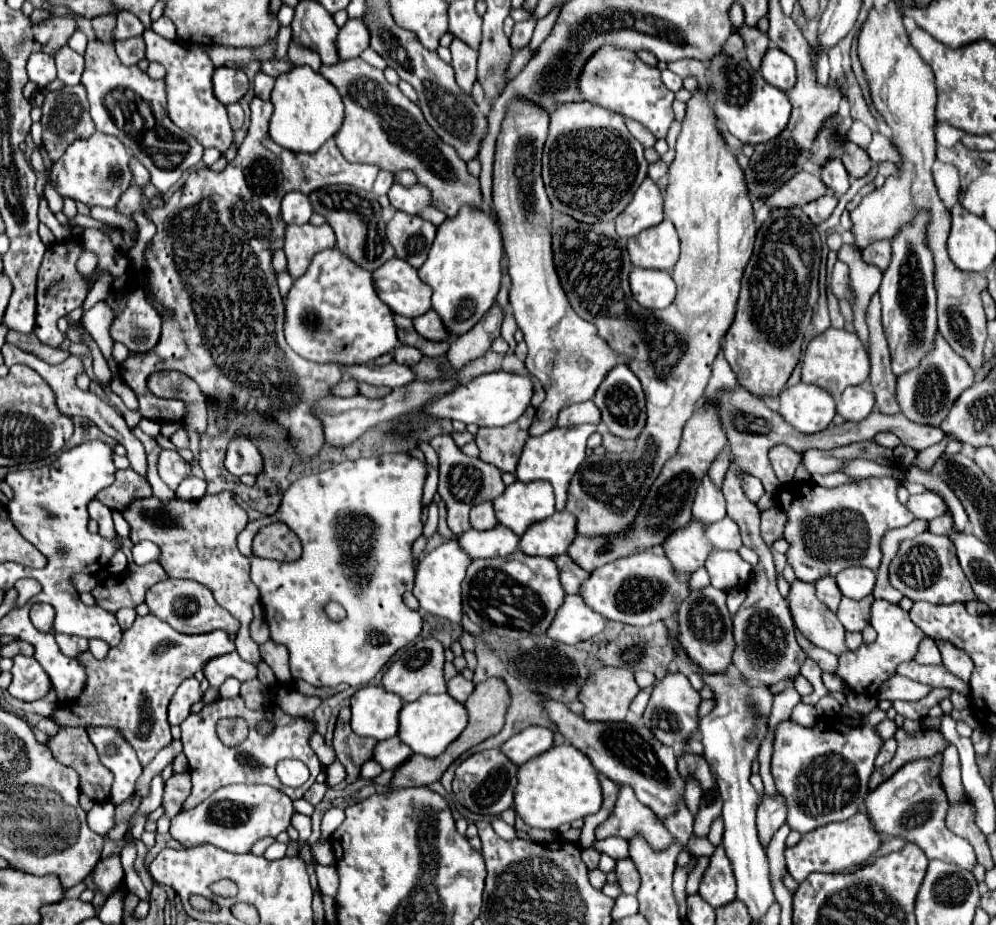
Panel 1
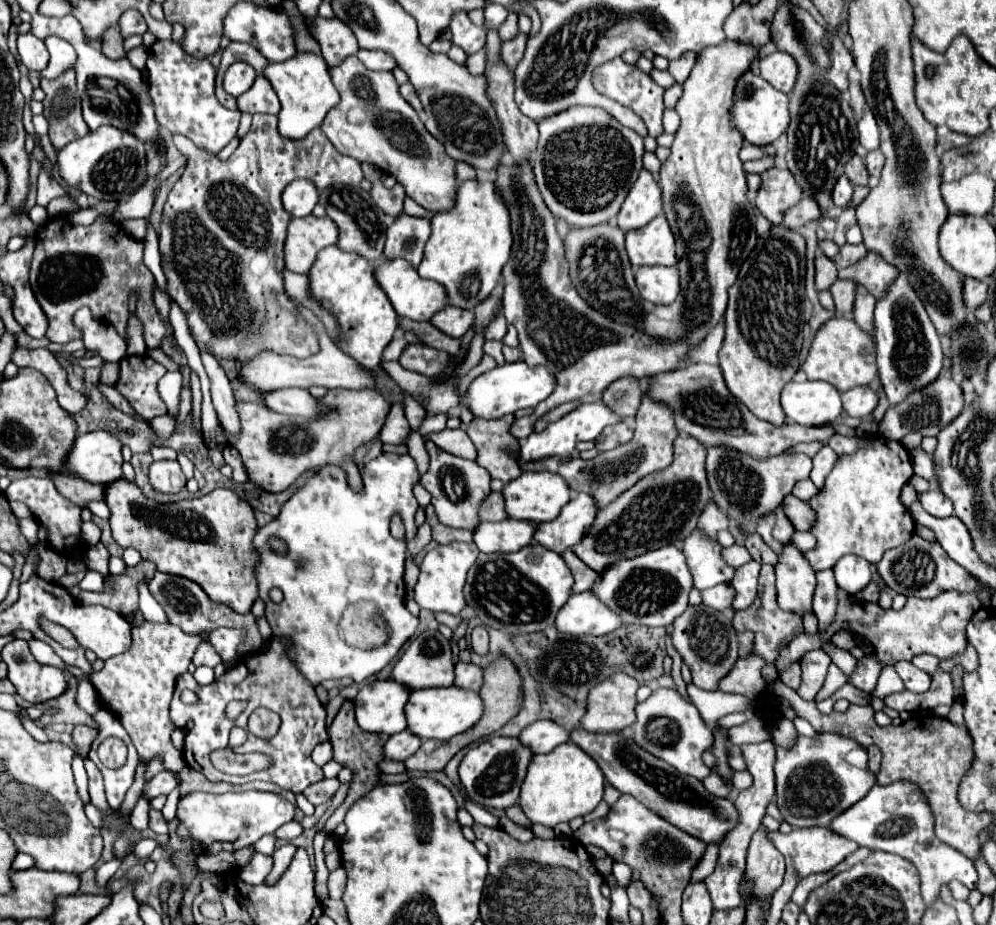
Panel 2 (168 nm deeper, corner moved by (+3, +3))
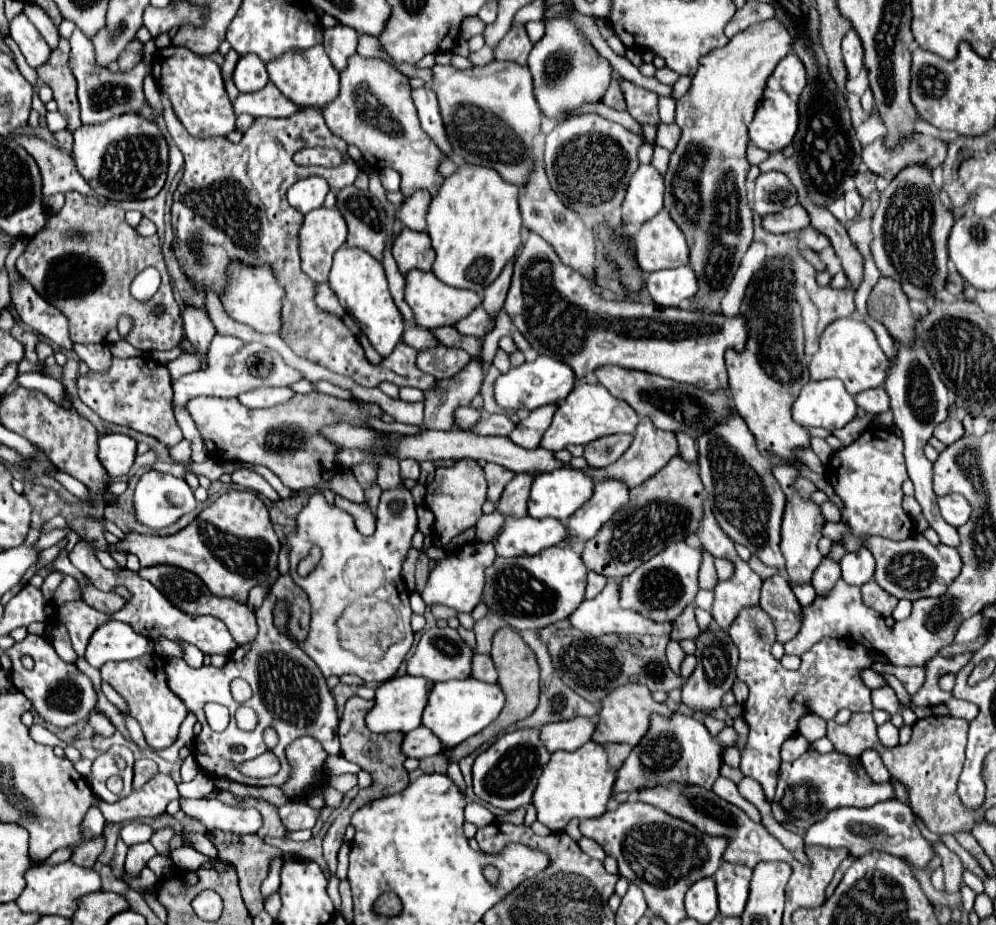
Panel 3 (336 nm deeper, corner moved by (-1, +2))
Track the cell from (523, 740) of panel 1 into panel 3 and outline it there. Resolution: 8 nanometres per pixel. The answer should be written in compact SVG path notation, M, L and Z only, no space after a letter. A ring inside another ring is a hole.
M575 717L569 721L549 723L541 727L541 741L553 751L575 751L591 741L595 733L595 721L591 717Z

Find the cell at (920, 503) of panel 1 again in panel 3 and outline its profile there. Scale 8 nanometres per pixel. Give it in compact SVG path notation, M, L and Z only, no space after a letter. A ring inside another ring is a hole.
M951 493L945 497L939 497L939 507L941 507L941 515L943 519L953 525L953 527L961 527L965 525L965 521L969 521L971 515L971 505L965 497L961 497L959 493Z

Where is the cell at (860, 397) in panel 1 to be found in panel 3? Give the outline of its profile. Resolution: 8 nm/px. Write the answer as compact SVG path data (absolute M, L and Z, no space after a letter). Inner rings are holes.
M883 387L863 391L863 393L855 395L855 401L857 401L857 407L865 409L867 413L885 413L885 411L889 411L889 395L885 393Z

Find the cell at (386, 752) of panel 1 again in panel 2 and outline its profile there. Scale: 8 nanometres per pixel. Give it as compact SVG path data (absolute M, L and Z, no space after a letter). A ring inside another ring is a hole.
M403 730L399 734L393 734L387 742L385 742L385 748L383 748L383 756L385 760L397 760L397 762L403 762L407 760L411 754L415 754L421 746L421 740L411 734L409 730Z

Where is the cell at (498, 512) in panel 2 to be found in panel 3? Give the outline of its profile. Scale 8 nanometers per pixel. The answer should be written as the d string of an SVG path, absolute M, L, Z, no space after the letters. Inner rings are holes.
M517 473L513 481L505 487L497 509L511 517L525 517L527 515L527 501L529 501L529 485L533 483L535 473Z

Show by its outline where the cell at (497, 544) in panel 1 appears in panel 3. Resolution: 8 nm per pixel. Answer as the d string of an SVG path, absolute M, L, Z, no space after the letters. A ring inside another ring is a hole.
M509 517L499 535L493 539L493 545L499 557L525 557L563 545L569 537L569 529L561 521L553 521L549 517Z

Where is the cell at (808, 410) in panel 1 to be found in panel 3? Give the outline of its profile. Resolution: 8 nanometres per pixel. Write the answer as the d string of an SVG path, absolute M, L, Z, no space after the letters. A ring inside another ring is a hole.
M837 379L809 381L801 389L797 401L793 403L793 419L803 427L823 427L827 431L835 431L845 427L855 417L857 417L855 399Z

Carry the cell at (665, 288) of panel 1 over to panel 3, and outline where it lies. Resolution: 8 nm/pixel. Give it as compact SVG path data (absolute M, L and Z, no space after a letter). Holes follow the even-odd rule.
M689 265L677 269L663 269L647 277L651 299L663 307L677 307L683 299L697 293L697 277Z

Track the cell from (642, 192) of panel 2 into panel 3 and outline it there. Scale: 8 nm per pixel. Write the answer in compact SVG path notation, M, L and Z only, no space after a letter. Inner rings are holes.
M639 165L621 205L623 219L631 225L653 219L663 209L663 191L663 175L653 165Z

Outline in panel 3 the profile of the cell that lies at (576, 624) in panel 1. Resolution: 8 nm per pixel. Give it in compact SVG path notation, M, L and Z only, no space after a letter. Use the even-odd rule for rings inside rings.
M609 581L605 589L595 599L585 599L569 617L571 625L583 633L589 635L605 635L605 633L617 633L617 635L669 635L671 623L655 623L647 617L641 617L639 613L621 609L619 605L619 583Z

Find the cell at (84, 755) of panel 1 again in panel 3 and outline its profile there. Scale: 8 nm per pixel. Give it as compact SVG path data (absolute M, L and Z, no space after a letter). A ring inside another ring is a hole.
M93 711L93 713L91 713L89 723L95 727L95 731L97 731L99 735L113 735L113 733L115 733L113 723L111 723L103 713L99 713L99 711Z

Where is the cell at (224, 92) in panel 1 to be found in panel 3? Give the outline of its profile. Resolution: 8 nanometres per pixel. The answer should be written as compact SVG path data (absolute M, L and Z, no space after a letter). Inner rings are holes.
M245 55L239 59L235 73L233 73L233 81L237 85L237 89L241 93L253 93L259 91L261 87L267 85L269 77L267 77L267 69L265 63L255 55Z

